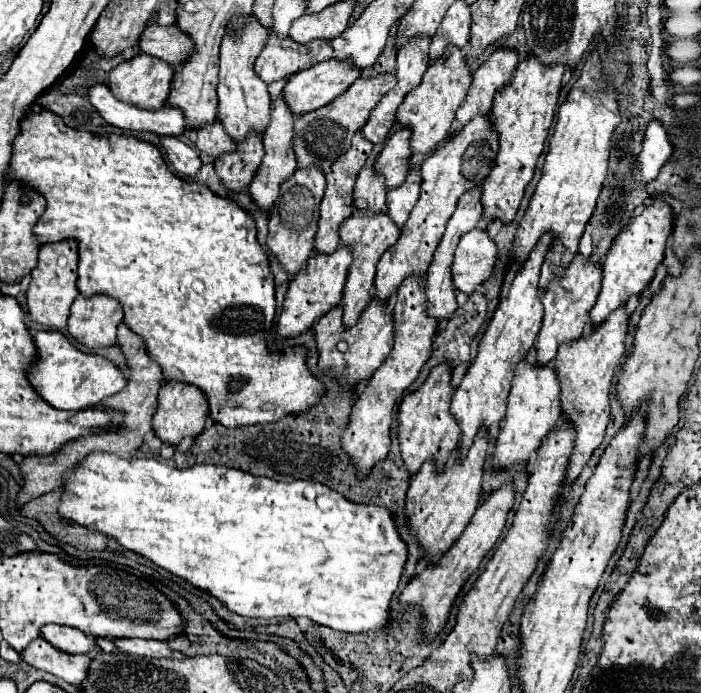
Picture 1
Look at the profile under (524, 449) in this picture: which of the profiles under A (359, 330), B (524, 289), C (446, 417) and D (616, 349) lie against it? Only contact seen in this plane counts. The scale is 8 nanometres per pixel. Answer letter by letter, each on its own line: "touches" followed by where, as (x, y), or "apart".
A: apart
B: touches (510, 387)
C: apart
D: touches (559, 387)

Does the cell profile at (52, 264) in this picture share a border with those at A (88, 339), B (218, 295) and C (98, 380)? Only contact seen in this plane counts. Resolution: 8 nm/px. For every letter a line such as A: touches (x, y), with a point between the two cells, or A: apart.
A: touches (70, 310)
B: touches (78, 256)
C: touches (51, 328)

